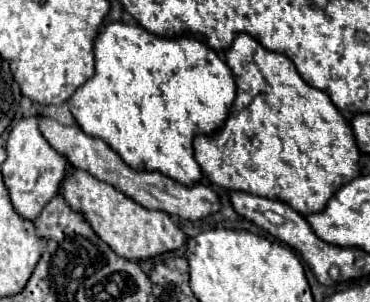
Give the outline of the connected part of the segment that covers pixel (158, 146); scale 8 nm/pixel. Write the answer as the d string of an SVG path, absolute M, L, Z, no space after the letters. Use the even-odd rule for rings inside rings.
M113 22L95 40L95 76L75 90L69 108L81 130L101 138L133 170L161 172L181 184L193 186L203 178L201 166L193 158L193 140L201 134L217 132L233 106L235 78L231 68L195 38L159 38L141 26Z

